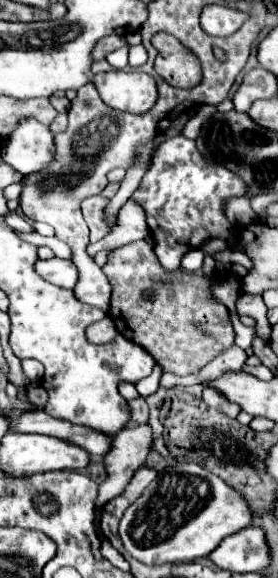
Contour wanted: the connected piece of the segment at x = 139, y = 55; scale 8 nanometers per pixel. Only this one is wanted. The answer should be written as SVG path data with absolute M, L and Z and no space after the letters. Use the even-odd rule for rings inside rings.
M142 44L129 47L128 61L131 66L141 66L147 61L147 59L147 51Z

